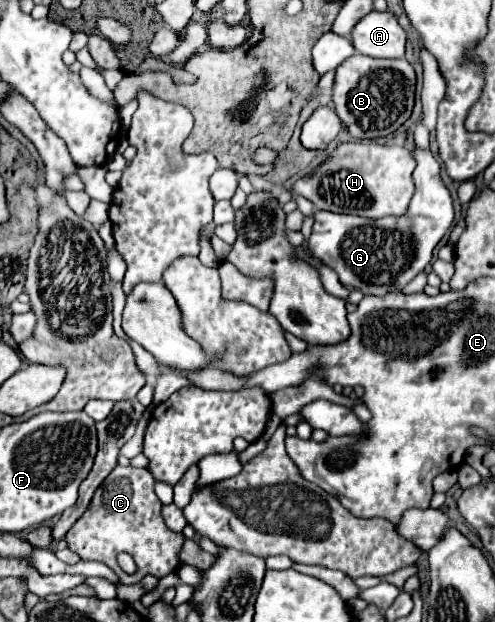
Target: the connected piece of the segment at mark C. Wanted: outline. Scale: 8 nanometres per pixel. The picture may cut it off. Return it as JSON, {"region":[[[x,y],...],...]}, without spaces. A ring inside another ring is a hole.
{"region":[[[116,465],[106,481],[96,489],[90,509],[74,523],[66,535],[66,541],[68,547],[80,555],[80,559],[102,561],[118,573],[124,585],[134,585],[144,575],[156,575],[160,579],[178,571],[184,535],[166,527],[162,517],[162,503],[154,493],[154,477],[150,477],[150,471],[132,465]],[[122,551],[134,557],[138,567],[134,575],[128,575],[120,569],[116,555]]]}

